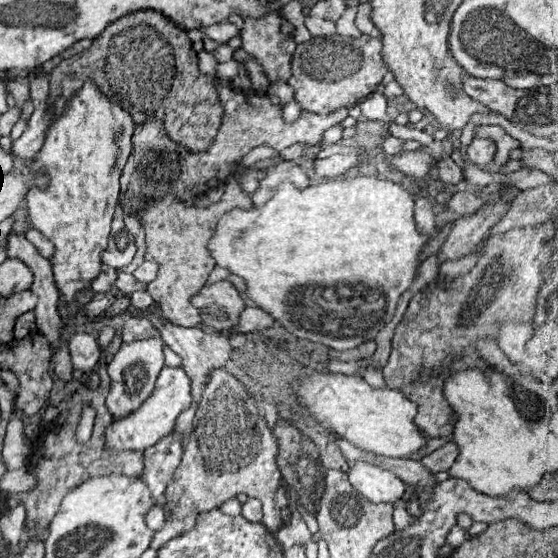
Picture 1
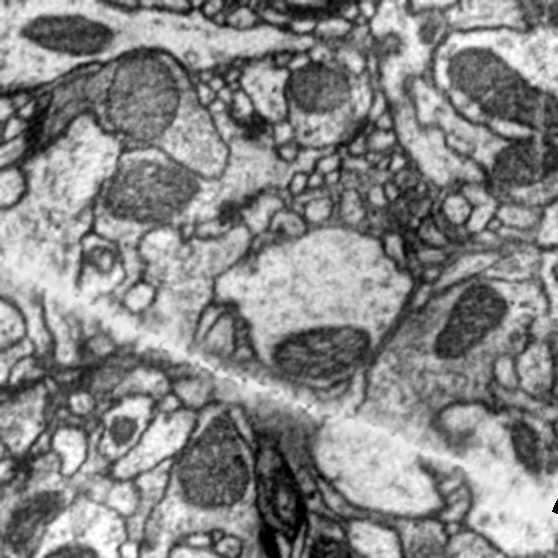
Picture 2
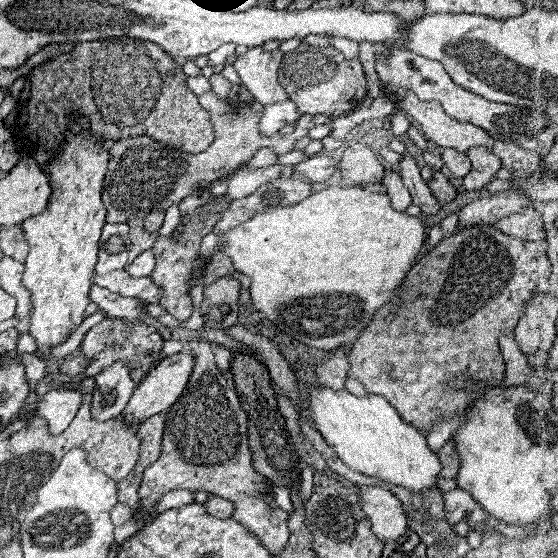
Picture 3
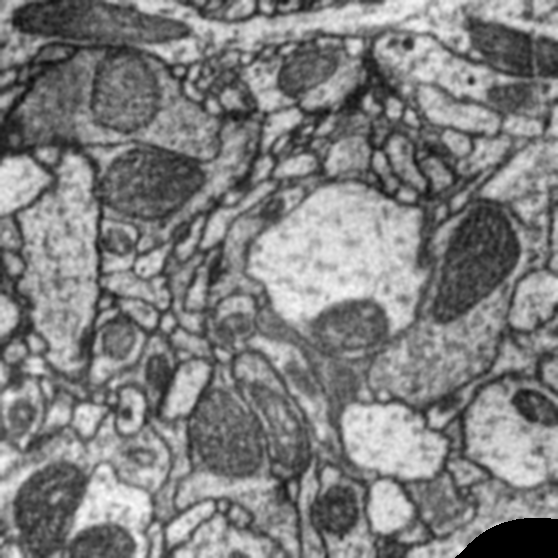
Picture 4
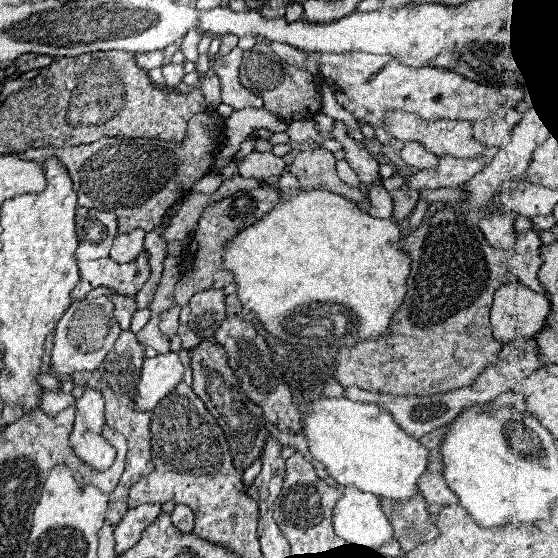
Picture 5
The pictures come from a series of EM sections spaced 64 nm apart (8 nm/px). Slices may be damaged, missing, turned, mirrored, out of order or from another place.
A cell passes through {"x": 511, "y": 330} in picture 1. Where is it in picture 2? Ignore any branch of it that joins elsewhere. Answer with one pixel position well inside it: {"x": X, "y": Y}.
{"x": 504, "y": 367}

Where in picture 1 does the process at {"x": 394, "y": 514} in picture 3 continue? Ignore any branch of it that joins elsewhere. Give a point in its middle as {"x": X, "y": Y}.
{"x": 379, "y": 485}

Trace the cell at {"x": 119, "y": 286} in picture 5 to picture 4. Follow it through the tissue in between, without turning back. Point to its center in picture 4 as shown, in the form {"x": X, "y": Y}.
{"x": 127, "y": 285}

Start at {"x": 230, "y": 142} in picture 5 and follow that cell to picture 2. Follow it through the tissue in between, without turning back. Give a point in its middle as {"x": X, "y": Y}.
{"x": 284, "y": 132}

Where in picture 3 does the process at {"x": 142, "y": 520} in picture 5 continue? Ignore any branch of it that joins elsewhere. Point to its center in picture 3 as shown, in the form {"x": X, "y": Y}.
{"x": 178, "y": 498}

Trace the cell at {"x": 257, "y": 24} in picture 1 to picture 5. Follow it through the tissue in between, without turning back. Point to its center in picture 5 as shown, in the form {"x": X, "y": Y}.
{"x": 233, "y": 92}

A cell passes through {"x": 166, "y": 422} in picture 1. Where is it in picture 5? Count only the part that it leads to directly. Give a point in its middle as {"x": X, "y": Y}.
{"x": 158, "y": 376}

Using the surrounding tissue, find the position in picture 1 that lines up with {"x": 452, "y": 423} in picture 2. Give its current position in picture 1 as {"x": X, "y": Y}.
{"x": 463, "y": 394}

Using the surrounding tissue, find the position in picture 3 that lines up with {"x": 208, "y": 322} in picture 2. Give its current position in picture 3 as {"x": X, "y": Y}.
{"x": 202, "y": 280}

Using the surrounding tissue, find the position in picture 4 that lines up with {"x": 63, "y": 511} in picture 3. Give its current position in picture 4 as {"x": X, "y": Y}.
{"x": 99, "y": 527}

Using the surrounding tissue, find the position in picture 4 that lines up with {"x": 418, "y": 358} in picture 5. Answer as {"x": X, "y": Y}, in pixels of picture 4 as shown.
{"x": 441, "y": 355}

